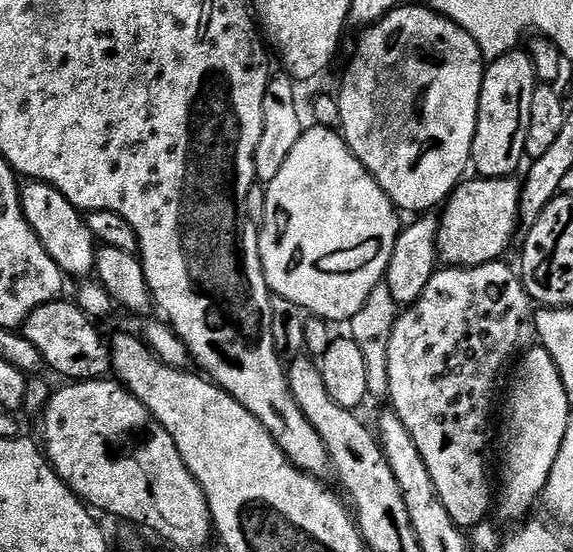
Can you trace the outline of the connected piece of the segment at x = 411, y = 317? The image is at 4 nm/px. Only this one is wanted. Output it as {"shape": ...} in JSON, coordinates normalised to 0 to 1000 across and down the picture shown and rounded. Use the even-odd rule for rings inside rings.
{"shape":[[[871,471],[838,478],[836,482],[787,482],[784,486],[764,486],[740,522],[738,534],[719,553],[710,554],[696,567],[684,594],[682,621],[677,625],[677,716],[679,734],[688,750],[705,761],[705,775],[712,775],[712,790],[733,812],[733,826],[740,833],[740,848],[747,848],[747,862],[754,862],[754,877],[764,893],[764,904],[789,935],[794,953],[815,957],[813,953],[834,953],[848,938],[848,929],[857,929],[859,902],[855,909],[855,851],[848,846],[848,813],[855,808],[855,763],[862,757],[862,719],[869,714],[869,690],[883,670],[890,654],[895,658],[913,638],[925,632],[935,620],[935,600],[932,594],[932,571],[935,549],[911,513],[906,491],[890,482],[881,482],[881,473]]]}

